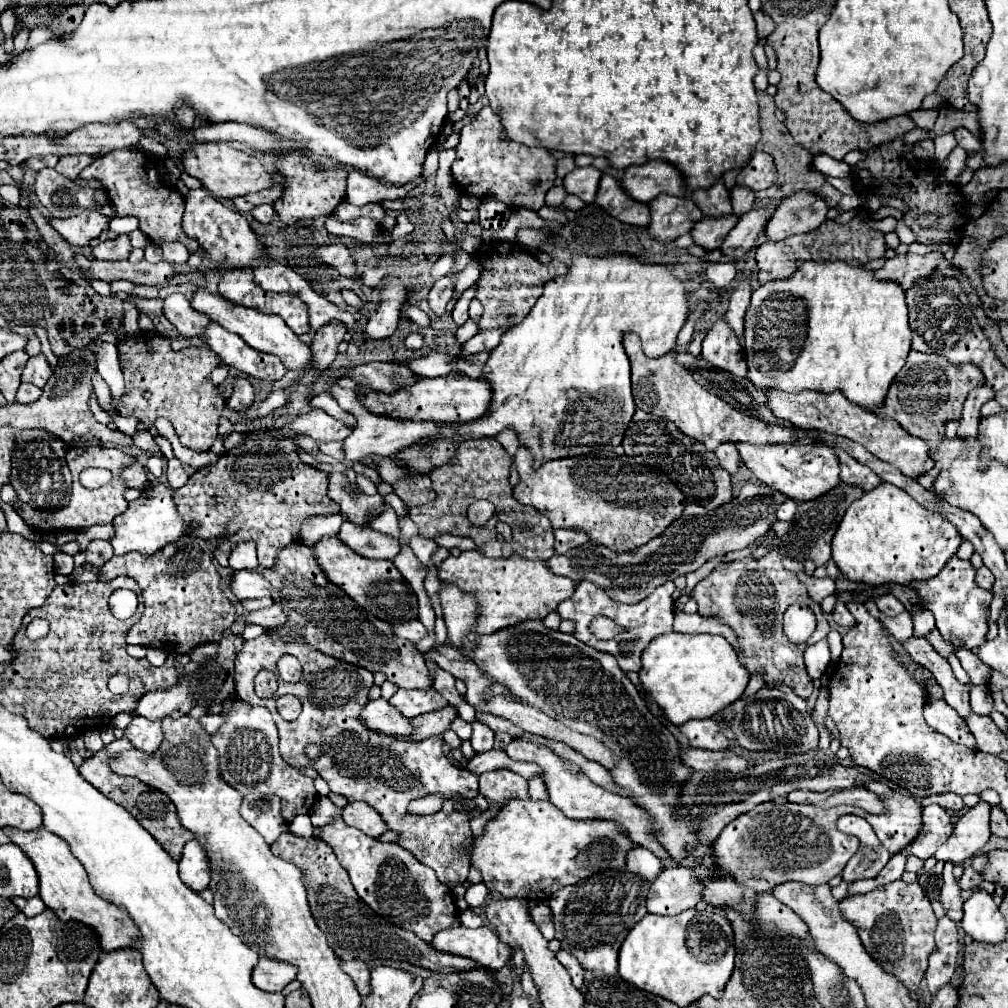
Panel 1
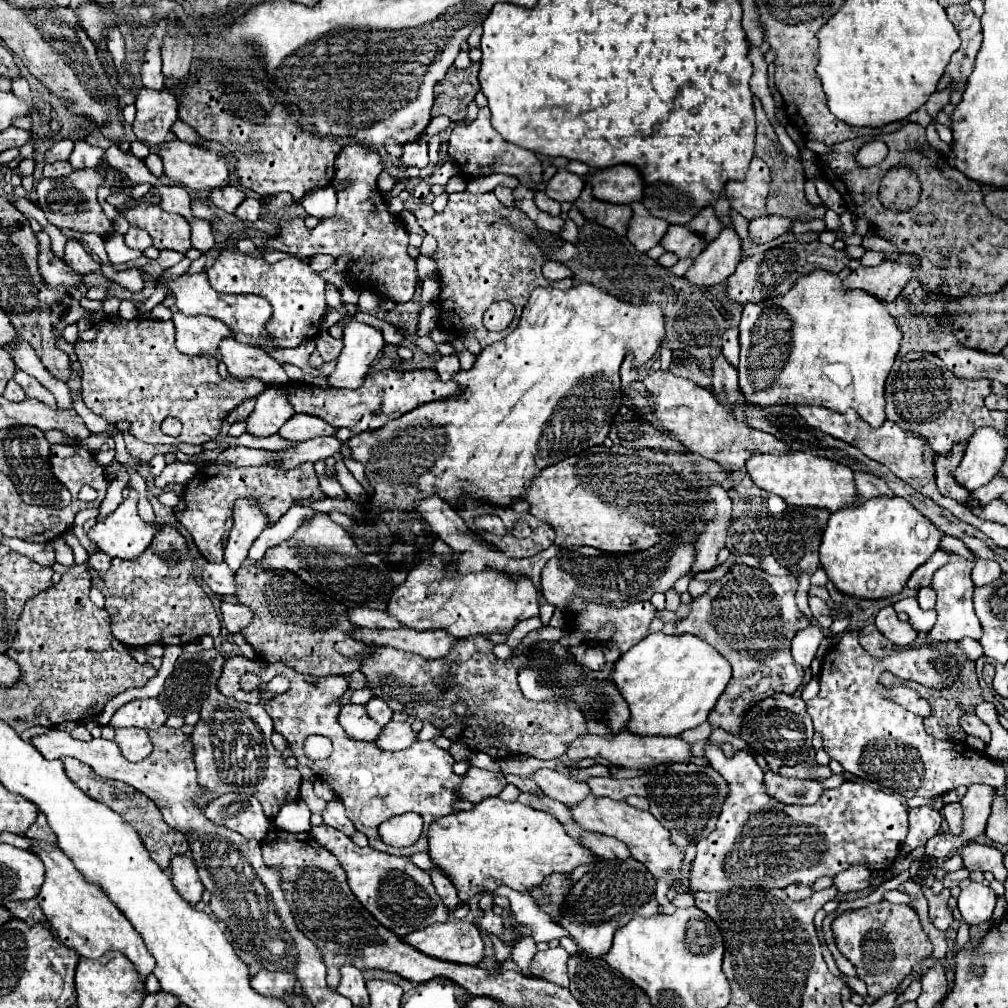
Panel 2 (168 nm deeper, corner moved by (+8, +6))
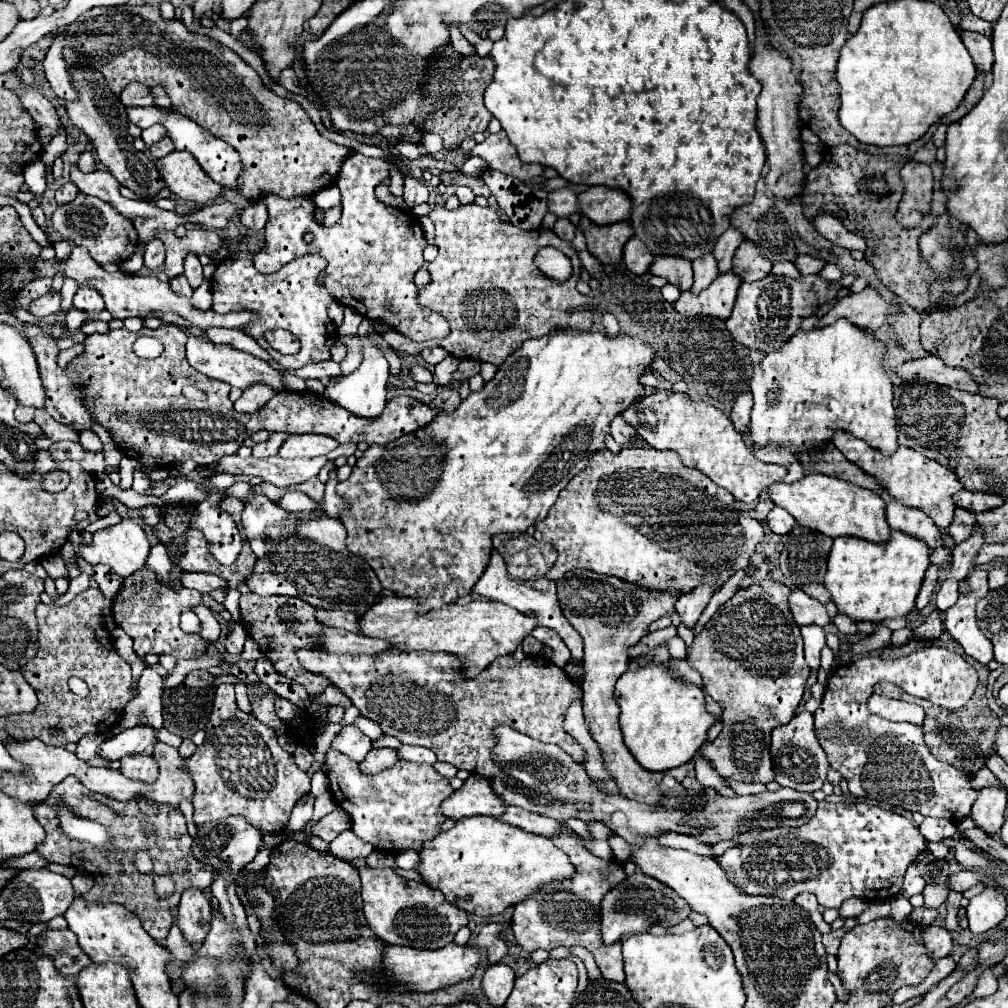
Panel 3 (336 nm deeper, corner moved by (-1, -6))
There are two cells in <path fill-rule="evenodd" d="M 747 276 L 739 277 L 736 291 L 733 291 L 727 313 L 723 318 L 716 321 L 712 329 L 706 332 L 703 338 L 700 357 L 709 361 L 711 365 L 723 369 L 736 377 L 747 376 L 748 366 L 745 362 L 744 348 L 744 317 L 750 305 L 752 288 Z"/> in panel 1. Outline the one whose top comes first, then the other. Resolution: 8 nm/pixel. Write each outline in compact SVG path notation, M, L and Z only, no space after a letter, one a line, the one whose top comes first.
M747 276L739 277L736 291L733 291L727 313L725 313L726 323L733 330L739 340L739 346L744 348L744 317L750 305L752 288L749 285Z
M724 317L716 321L712 329L706 332L700 357L733 376L747 376L748 366L743 348L739 346L737 336Z

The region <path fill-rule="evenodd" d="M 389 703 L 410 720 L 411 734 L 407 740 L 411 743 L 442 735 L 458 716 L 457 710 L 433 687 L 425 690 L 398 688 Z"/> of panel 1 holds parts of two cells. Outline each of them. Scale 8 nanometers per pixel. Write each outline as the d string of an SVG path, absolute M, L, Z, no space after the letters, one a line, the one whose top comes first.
M433 687L425 690L398 688L390 697L389 703L393 708L398 709L398 713L406 717L406 720L425 713L433 713L448 706L447 699Z
M448 704L447 707L433 713L410 719L411 734L407 740L411 743L428 740L429 737L440 736L451 726L451 721L458 716L457 710Z

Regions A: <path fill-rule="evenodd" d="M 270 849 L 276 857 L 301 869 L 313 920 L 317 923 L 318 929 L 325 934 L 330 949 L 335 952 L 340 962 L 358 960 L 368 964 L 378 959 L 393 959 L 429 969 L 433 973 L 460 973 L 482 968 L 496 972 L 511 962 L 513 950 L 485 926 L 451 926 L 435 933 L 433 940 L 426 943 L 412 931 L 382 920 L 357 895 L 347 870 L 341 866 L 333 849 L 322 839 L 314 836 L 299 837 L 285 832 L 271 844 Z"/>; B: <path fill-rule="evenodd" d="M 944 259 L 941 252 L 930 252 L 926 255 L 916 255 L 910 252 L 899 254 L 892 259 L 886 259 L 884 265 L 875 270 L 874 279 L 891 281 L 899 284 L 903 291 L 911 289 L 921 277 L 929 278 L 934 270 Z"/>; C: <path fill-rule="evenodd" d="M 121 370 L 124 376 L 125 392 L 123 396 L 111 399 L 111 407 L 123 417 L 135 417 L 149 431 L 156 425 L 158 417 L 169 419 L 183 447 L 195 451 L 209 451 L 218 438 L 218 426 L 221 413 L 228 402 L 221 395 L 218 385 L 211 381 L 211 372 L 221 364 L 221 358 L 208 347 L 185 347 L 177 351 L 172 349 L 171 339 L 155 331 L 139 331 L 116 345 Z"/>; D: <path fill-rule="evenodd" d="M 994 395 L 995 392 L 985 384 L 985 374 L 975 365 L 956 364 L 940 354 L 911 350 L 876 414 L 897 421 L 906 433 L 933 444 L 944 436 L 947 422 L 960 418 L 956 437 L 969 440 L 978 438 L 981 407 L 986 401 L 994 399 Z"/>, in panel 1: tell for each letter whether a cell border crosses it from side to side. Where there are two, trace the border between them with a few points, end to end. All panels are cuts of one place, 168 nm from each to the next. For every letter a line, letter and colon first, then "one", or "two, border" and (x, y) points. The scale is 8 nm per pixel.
A: two, border (428, 945), (442, 952), (468, 957), (486, 968)
B: one
C: one
D: two, border (985, 384), (980, 384), (968, 394), (963, 401), (960, 417)

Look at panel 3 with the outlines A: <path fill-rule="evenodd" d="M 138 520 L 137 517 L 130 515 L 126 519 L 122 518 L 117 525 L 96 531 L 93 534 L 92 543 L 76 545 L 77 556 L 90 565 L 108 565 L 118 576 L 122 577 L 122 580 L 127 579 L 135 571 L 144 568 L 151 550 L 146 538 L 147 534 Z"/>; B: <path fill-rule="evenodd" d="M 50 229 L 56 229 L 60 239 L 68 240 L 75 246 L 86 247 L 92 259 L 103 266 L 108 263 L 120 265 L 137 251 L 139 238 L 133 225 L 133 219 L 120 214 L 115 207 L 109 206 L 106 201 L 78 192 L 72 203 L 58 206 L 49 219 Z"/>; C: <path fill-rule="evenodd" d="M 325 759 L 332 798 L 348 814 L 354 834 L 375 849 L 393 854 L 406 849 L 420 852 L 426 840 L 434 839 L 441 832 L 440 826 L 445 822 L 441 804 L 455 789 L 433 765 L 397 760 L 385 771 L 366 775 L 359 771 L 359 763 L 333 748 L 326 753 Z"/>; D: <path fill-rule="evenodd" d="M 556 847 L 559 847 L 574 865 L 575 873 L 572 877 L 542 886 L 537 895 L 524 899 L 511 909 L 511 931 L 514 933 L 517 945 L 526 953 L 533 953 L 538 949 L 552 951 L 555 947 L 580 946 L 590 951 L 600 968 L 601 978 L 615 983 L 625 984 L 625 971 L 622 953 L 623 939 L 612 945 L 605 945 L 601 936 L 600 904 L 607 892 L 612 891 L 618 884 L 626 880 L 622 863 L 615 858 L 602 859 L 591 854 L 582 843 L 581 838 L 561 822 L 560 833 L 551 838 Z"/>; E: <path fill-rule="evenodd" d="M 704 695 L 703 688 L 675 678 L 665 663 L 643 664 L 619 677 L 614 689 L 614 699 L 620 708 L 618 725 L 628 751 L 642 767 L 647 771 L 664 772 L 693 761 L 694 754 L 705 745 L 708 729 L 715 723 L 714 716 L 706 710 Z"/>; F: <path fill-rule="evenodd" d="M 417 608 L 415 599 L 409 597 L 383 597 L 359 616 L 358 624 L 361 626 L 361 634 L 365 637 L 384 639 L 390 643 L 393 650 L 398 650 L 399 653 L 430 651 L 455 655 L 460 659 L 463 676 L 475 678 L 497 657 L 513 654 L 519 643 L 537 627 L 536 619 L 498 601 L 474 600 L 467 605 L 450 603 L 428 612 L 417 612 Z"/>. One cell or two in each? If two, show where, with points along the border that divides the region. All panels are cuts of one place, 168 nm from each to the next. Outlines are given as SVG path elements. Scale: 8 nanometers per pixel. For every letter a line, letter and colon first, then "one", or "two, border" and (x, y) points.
A: one
B: one
C: one
D: one
E: one
F: one

